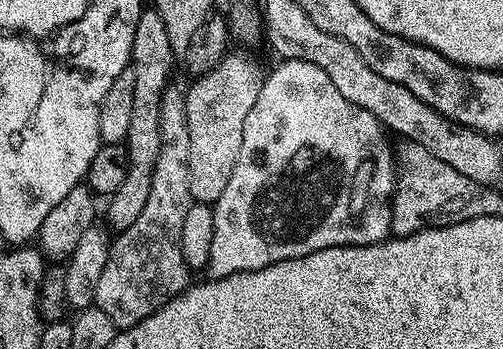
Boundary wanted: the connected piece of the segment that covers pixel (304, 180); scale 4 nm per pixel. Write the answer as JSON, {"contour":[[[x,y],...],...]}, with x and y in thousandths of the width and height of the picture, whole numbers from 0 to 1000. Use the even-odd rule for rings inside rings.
{"contour":[[[604,175],[553,178],[547,201],[533,206],[523,226],[519,272],[511,272],[511,295],[503,295],[503,318],[487,330],[487,387],[479,387],[479,444],[471,444],[471,467],[463,479],[463,501],[455,501],[455,527],[439,570],[425,582],[427,625],[423,628],[423,708],[416,719],[412,768],[414,797],[453,794],[487,777],[511,777],[519,765],[535,765],[543,754],[559,754],[567,742],[604,736],[622,719],[638,719],[672,702],[740,702],[751,691],[771,688],[777,665],[777,564],[785,553],[785,444],[781,415],[769,407],[771,372],[726,307],[710,307],[662,249],[654,215],[638,203],[638,192],[622,192],[622,181]]]}

